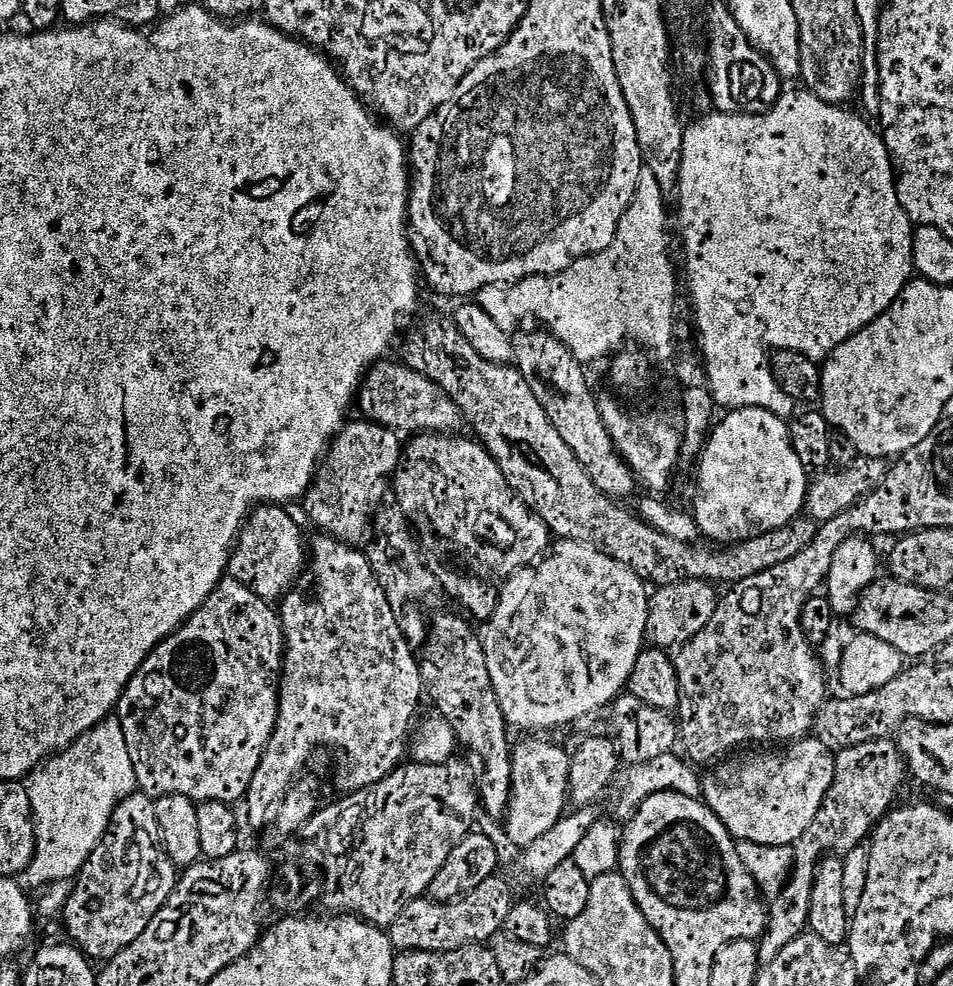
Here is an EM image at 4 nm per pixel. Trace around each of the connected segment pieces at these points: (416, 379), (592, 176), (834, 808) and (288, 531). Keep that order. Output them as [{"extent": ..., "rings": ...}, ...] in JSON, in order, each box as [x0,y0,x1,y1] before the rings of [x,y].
[{"extent":[358,363,462,434],"rings":[[[399,363],[392,364],[389,368],[385,366],[373,367],[368,373],[359,393],[358,408],[365,412],[367,419],[373,424],[381,424],[383,428],[390,428],[393,432],[401,434],[456,434],[462,425],[462,413],[455,401],[443,392],[440,387],[428,377],[415,372]]]},{"extent":[408,40,646,298],"rings":[[[508,40],[495,54],[476,64],[475,68],[469,72],[466,84],[467,87],[463,91],[453,96],[450,102],[442,105],[435,115],[426,118],[426,122],[422,122],[422,126],[416,129],[411,137],[411,140],[413,139],[412,144],[410,140],[410,168],[412,173],[408,193],[408,241],[411,243],[412,252],[416,256],[417,267],[425,285],[427,287],[429,285],[434,291],[441,292],[444,296],[472,298],[484,288],[511,286],[520,283],[521,280],[528,280],[532,276],[556,276],[559,272],[564,272],[570,266],[574,266],[574,262],[607,250],[614,242],[621,224],[625,223],[628,207],[634,202],[636,191],[640,185],[640,175],[646,170],[644,154],[640,151],[640,139],[636,133],[626,98],[622,94],[622,86],[618,82],[618,74],[614,66],[614,54],[612,52],[518,52]]]},{"extent":[813,738,906,854],"rings":[[[892,738],[839,749],[835,758],[834,782],[813,824],[816,826],[816,840],[820,840],[820,844],[832,844],[834,851],[846,848],[851,854],[855,851],[852,844],[861,847],[856,840],[864,844],[871,837],[873,828],[897,803],[896,795],[904,784],[904,776],[906,780],[906,761],[900,753],[899,743]]]},{"extent":[228,506,306,602],"rings":[[[264,506],[259,509],[260,517],[256,524],[260,527],[260,537],[245,531],[238,547],[233,551],[228,562],[228,572],[231,579],[242,582],[260,600],[265,602],[280,602],[289,595],[288,592],[300,580],[300,575],[306,568],[306,544],[300,528],[287,516],[280,506]]]}]

